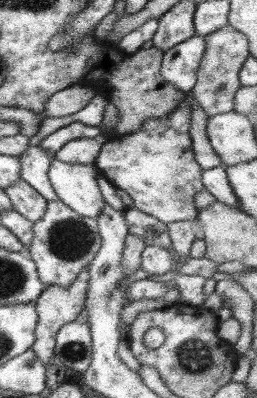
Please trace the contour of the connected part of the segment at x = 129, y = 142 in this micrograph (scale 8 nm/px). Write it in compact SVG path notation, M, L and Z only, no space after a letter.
M188 96L176 105L174 111L154 119L144 121L136 131L119 135L116 140L106 140L96 157L95 165L99 175L108 179L116 189L126 191L134 201L134 208L156 218L166 224L178 221L196 222L199 210L195 208L195 195L204 191L202 183L202 167L194 158L192 137L190 137L190 124L192 124L192 105Z

